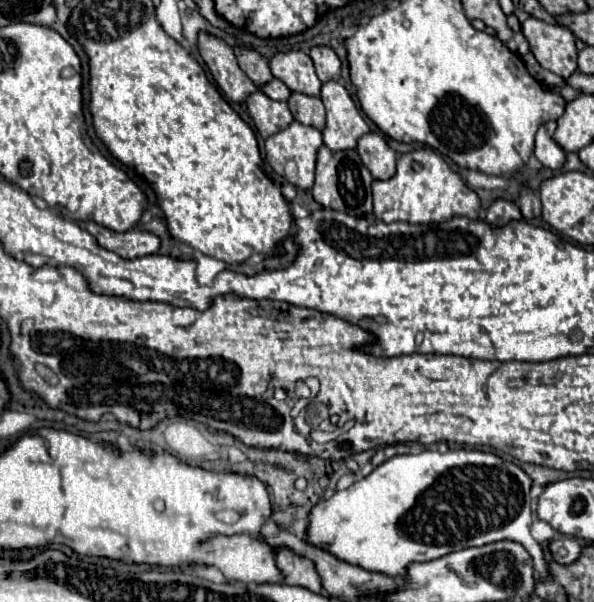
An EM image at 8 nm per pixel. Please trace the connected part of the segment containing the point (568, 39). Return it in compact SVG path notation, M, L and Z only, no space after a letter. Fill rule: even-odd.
M526 18L522 32L530 44L532 54L538 64L562 78L576 72L578 50L574 44L574 34L562 24L548 24L538 18Z

